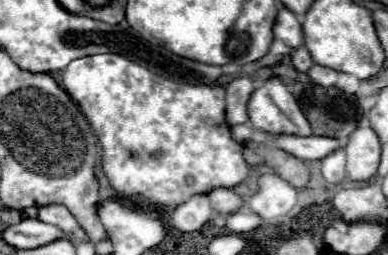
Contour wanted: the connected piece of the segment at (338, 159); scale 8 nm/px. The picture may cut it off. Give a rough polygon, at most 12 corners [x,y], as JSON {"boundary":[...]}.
{"boundary":[[343,150],[321,160],[321,174],[329,184],[347,178]]}

